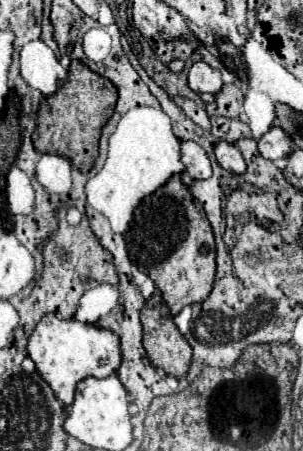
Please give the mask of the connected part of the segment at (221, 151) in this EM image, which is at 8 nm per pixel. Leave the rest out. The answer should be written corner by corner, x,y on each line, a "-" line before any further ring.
217,140
215,142
215,156
217,156
217,162
225,170
231,170
235,174
245,172
245,160
243,160
243,156
235,144
229,144
225,140

